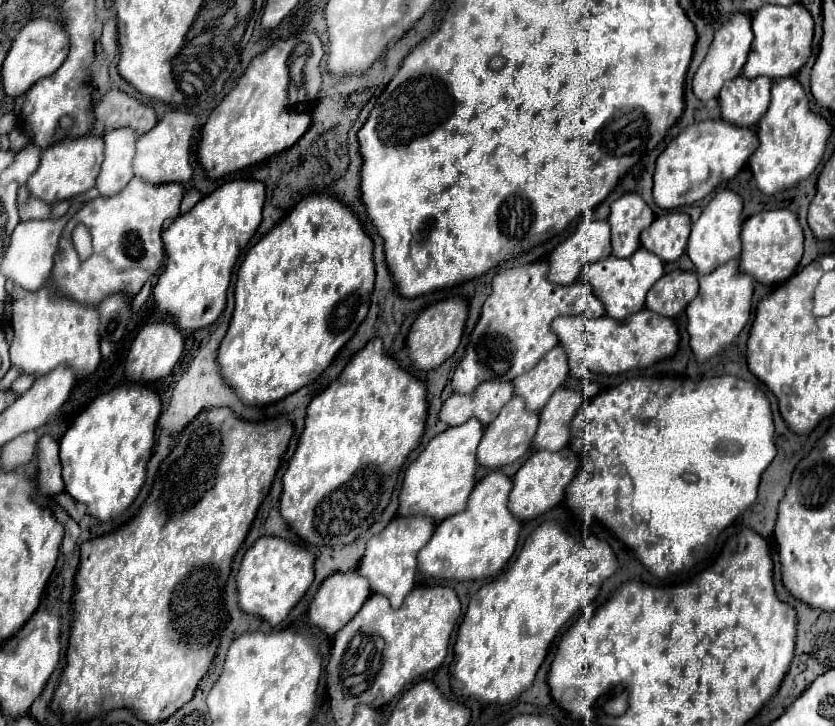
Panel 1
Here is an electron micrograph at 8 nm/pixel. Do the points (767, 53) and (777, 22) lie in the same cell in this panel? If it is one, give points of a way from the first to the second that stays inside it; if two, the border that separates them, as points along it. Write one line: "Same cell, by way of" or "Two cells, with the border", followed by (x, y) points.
Same cell, by way of (762, 39)

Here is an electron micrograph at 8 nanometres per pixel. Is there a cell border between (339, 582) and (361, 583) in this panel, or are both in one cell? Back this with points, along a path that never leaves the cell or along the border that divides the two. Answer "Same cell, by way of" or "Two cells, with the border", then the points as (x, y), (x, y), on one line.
Same cell, by way of (350, 585)

